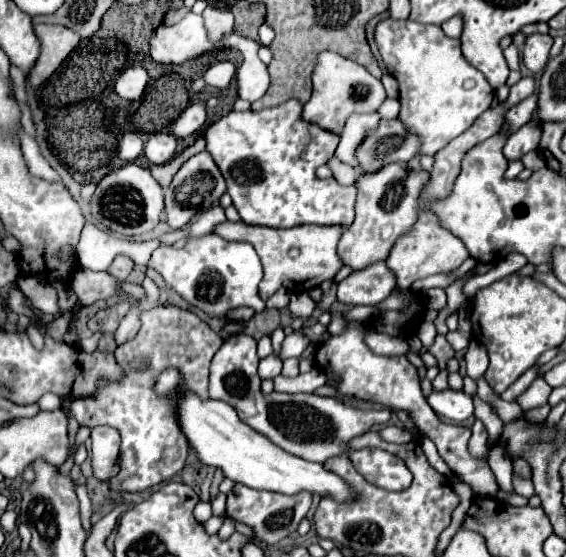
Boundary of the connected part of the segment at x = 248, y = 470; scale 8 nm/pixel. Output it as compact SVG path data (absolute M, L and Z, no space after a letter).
M185 392L179 400L179 424L187 434L191 448L195 448L199 460L209 466L217 466L223 470L227 478L233 482L241 482L255 490L269 490L269 492L283 492L283 494L297 494L301 490L329 494L335 500L349 500L353 498L349 486L339 480L337 474L327 472L321 464L307 462L297 458L279 446L275 446L267 436L259 434L251 426L239 420L233 406L222 400L199 400L191 392Z

